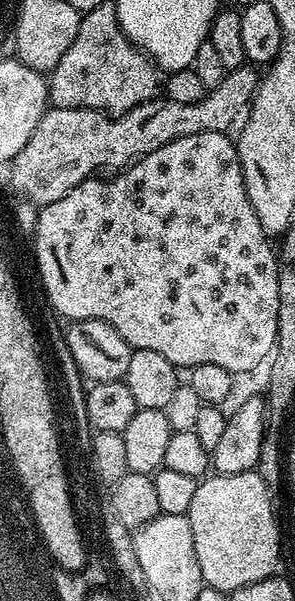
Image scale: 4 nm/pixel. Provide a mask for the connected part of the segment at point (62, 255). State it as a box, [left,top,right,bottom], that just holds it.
[31,145,279,375]

